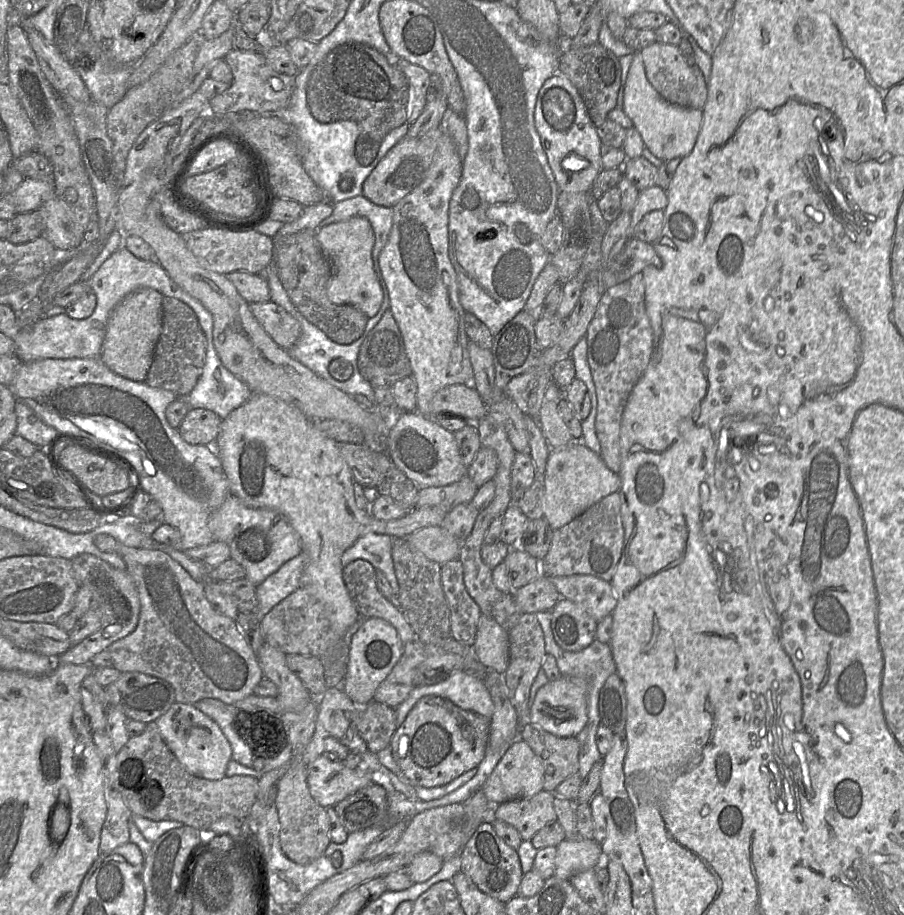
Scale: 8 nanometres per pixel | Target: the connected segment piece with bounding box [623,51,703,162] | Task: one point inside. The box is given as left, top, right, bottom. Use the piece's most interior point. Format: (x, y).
(669, 131)

